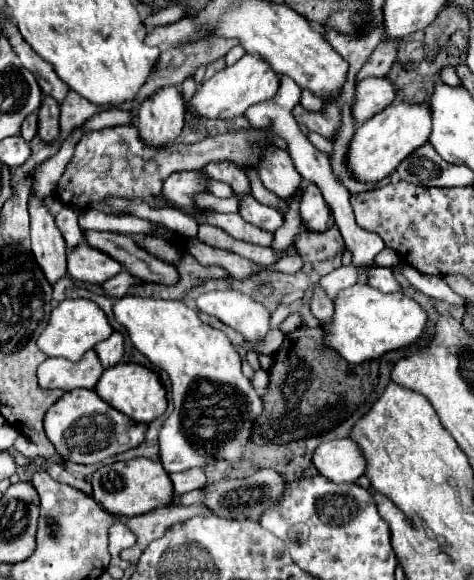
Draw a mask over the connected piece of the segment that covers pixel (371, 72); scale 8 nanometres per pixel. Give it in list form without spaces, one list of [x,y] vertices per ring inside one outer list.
[[[382,40],[376,46],[376,50],[370,54],[366,64],[360,68],[360,72],[356,74],[356,82],[370,76],[386,76],[394,58],[396,58],[396,44],[384,44]]]

